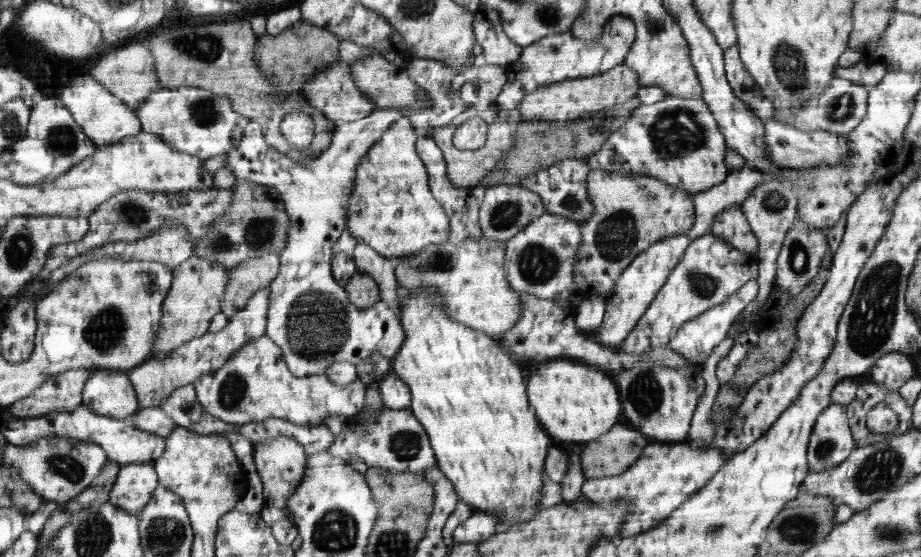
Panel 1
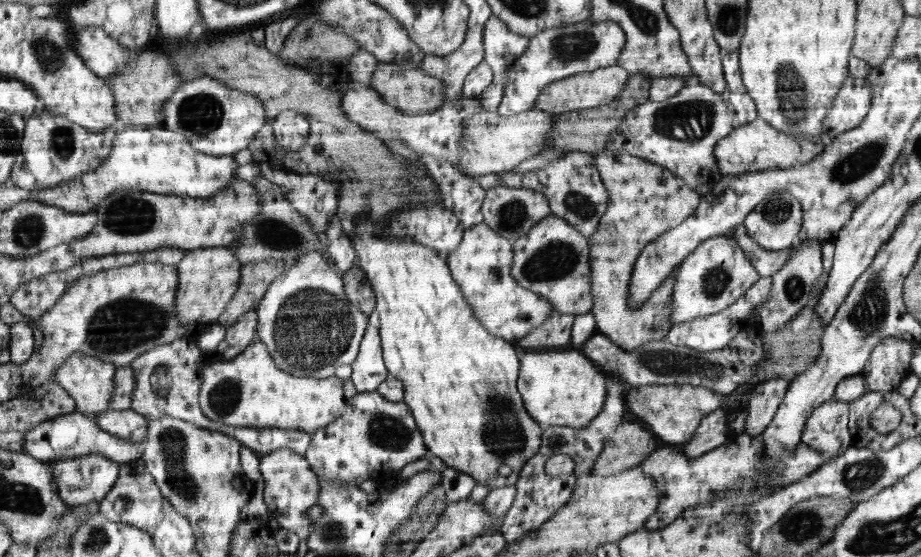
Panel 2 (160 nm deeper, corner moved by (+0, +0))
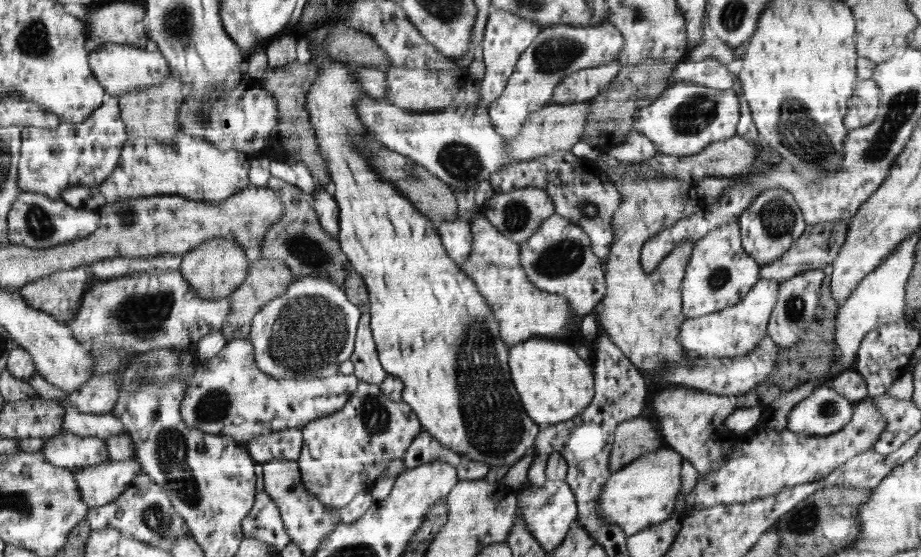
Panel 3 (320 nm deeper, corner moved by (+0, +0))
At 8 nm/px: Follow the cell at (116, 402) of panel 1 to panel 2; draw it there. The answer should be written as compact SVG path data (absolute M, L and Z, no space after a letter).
M84 353L67 356L67 362L55 372L55 379L60 386L74 398L76 412L86 415L97 415L111 409L112 396L115 392L116 366Z

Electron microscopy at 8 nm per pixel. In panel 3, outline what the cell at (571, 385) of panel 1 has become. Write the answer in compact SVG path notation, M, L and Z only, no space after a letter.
M532 338L513 344L509 363L522 404L536 424L550 426L572 420L580 416L594 398L592 361L580 358L565 341Z

